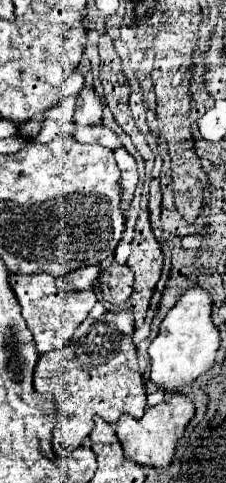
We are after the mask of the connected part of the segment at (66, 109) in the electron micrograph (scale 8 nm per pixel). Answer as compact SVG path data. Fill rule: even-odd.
M76 95L64 99L64 101L58 101L52 109L48 109L48 113L44 113L44 117L48 120L53 120L58 124L60 133L68 133L72 135L74 133L74 127L76 127L74 116L74 105L76 105Z

